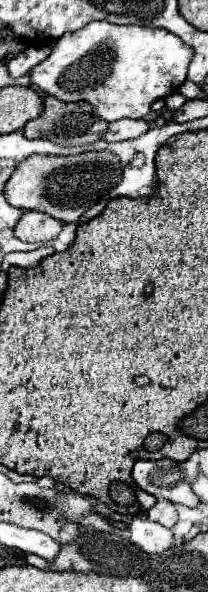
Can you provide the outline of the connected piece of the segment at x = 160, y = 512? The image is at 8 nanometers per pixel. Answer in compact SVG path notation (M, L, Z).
M161 500L157 502L149 512L147 512L147 518L153 520L153 522L159 522L161 526L165 528L173 528L175 522L177 522L177 512L175 512L175 506L167 500Z

